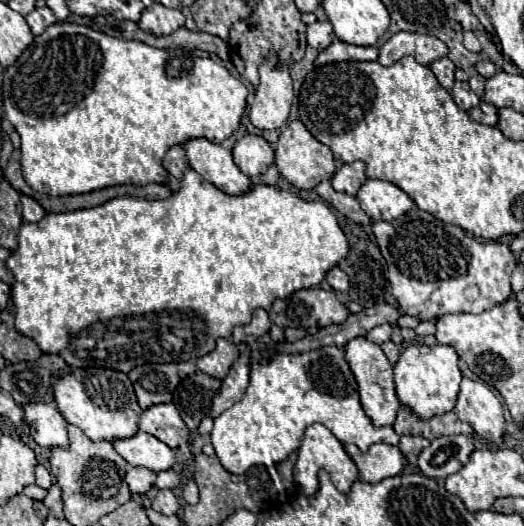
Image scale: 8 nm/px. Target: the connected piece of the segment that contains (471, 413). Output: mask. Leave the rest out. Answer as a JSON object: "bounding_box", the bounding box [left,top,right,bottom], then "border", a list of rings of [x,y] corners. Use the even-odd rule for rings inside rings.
{"bounding_box":[454,378,506,444],"border":[[[464,378],[454,412],[462,422],[468,422],[480,438],[492,444],[502,442],[506,432],[502,404],[486,384]]]}

